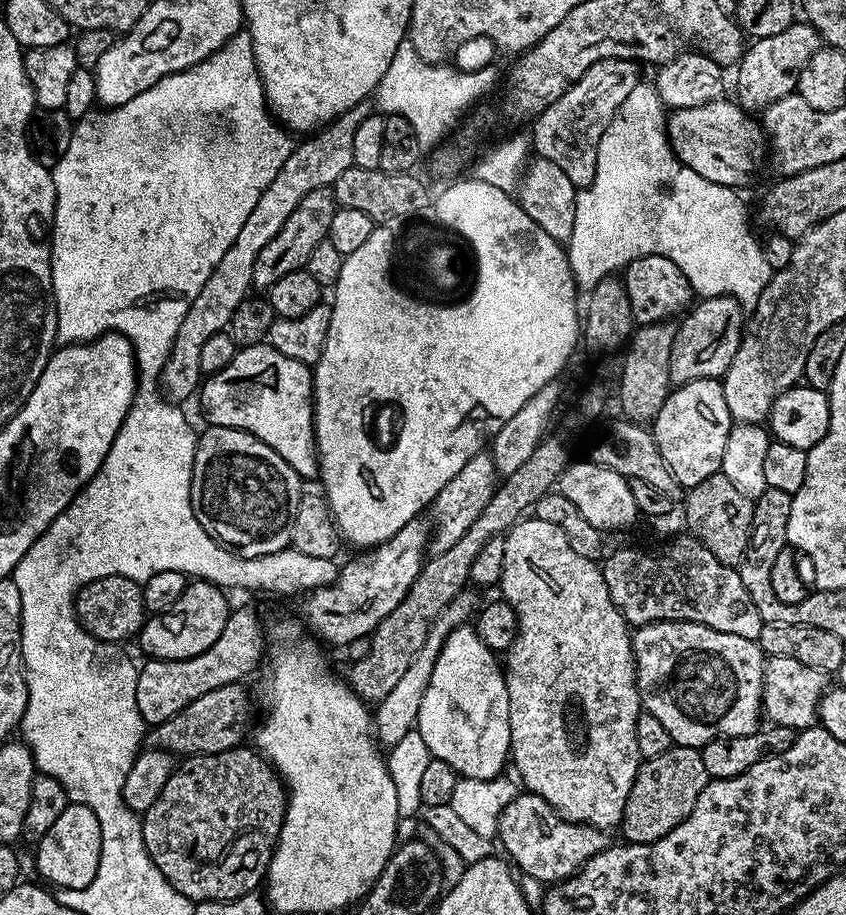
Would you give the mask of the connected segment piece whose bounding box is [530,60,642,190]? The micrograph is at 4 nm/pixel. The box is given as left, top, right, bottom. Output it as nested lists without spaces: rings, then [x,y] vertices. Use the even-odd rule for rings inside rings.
[[[599,60],[582,74],[546,110],[535,117],[531,125],[530,144],[535,155],[554,162],[570,178],[576,189],[588,188],[594,182],[594,174],[600,157],[600,143],[606,134],[606,126],[615,120],[622,102],[630,98],[630,90],[641,83],[641,65],[635,60]]]

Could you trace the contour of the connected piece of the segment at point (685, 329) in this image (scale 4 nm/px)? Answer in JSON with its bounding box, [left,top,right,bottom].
[670,296,746,386]

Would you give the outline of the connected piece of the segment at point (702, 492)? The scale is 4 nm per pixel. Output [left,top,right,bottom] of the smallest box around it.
[684,474,754,565]

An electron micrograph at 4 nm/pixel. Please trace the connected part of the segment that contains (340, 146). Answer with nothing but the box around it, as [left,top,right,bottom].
[158,103,370,402]

